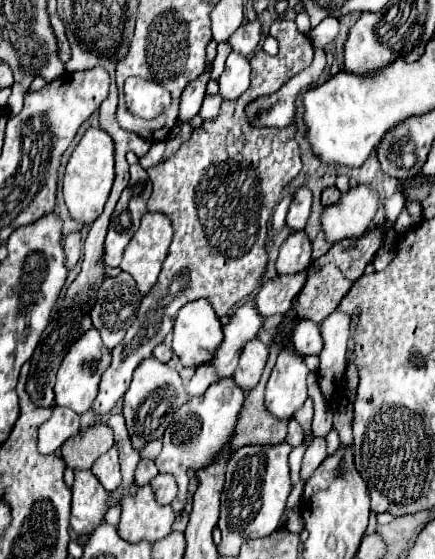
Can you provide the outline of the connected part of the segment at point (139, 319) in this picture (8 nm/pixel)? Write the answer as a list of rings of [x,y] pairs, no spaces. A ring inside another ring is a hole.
[[[275,20],[271,36],[279,40],[279,52],[275,56],[263,50],[253,54],[249,90],[239,100],[223,100],[219,118],[205,120],[171,158],[147,170],[153,184],[147,208],[149,212],[171,216],[175,234],[157,284],[141,300],[135,322],[121,344],[111,350],[111,364],[101,376],[99,394],[93,402],[93,412],[99,416],[109,414],[127,392],[133,370],[173,330],[173,320],[181,306],[205,298],[221,318],[263,282],[269,260],[267,222],[283,188],[301,170],[301,152],[295,140],[295,124],[285,128],[253,128],[243,108],[257,96],[277,92],[277,88],[313,60],[313,44],[307,34],[297,30],[295,22]]]

